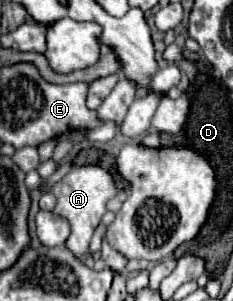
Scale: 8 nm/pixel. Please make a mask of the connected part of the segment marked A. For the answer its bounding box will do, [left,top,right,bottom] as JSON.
[51,165,117,257]

